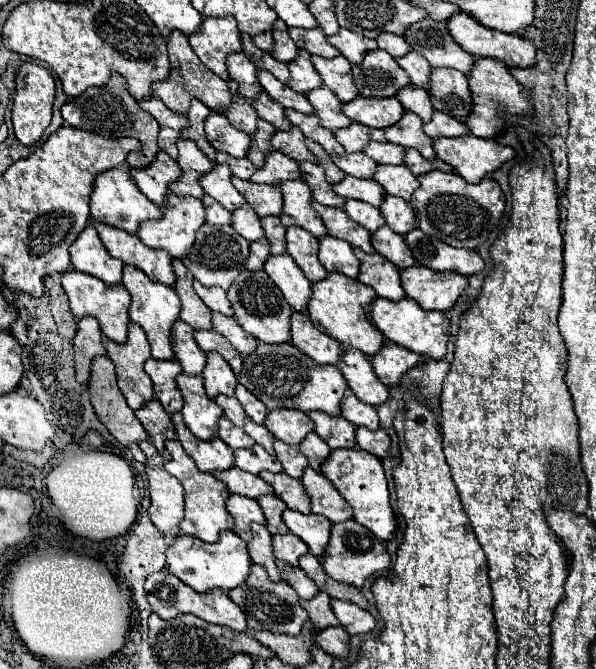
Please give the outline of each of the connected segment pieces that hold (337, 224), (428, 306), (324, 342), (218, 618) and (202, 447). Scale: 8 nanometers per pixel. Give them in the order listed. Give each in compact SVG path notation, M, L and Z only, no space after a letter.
M311 200L311 206L319 212L329 236L341 238L341 240L349 242L351 246L361 248L363 252L369 252L369 254L375 252L371 242L369 242L371 234L365 228L361 228L359 224L355 224L351 218L347 218L343 208L329 208L329 206L323 206L323 204L315 202L315 200Z
M415 264L413 268L401 270L401 284L405 294L417 300L425 310L447 312L467 286L467 278L455 272L435 272Z
M293 310L291 314L291 344L319 364L339 364L341 344L317 330L305 312Z
M161 570L161 572L155 572L155 574L151 574L147 578L145 590L147 590L147 598L149 598L149 604L151 604L153 612L159 614L163 620L169 620L169 618L179 616L179 614L195 614L195 616L203 618L205 622L227 626L227 628L237 630L237 632L245 632L247 630L245 616L243 616L241 608L227 596L227 592L223 592L219 588L199 594L193 588L189 588L187 584L183 584L179 578L169 574L167 570Z
M175 412L171 416L173 426L175 426L175 434L179 438L179 442L183 444L185 452L195 460L195 464L199 466L199 470L203 472L213 472L213 470L227 470L233 468L233 450L227 448L227 444L223 444L223 440L219 438L211 438L211 440L199 440L195 438L189 428L185 426L181 412Z

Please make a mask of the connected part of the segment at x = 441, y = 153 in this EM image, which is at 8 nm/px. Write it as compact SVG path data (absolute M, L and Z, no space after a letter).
M471 134L459 138L437 138L433 144L437 158L453 166L455 172L467 182L481 182L503 162L515 156L509 146L487 138L475 138Z

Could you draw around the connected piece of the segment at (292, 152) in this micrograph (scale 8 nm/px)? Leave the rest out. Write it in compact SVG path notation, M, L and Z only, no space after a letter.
M291 126L285 132L283 130L277 130L271 136L271 146L273 146L273 150L283 152L283 154L287 154L289 158L293 158L297 162L301 162L301 160L315 162L315 156L311 156L311 152L303 144L303 134L295 126Z

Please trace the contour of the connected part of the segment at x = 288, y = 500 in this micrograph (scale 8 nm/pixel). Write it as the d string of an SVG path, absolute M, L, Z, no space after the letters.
M259 472L259 476L273 486L273 494L277 498L281 498L291 510L297 510L297 512L311 512L311 506L307 504L307 496L303 492L303 484L299 484L299 480L287 476L285 472L279 472L279 474L273 474L273 472Z

